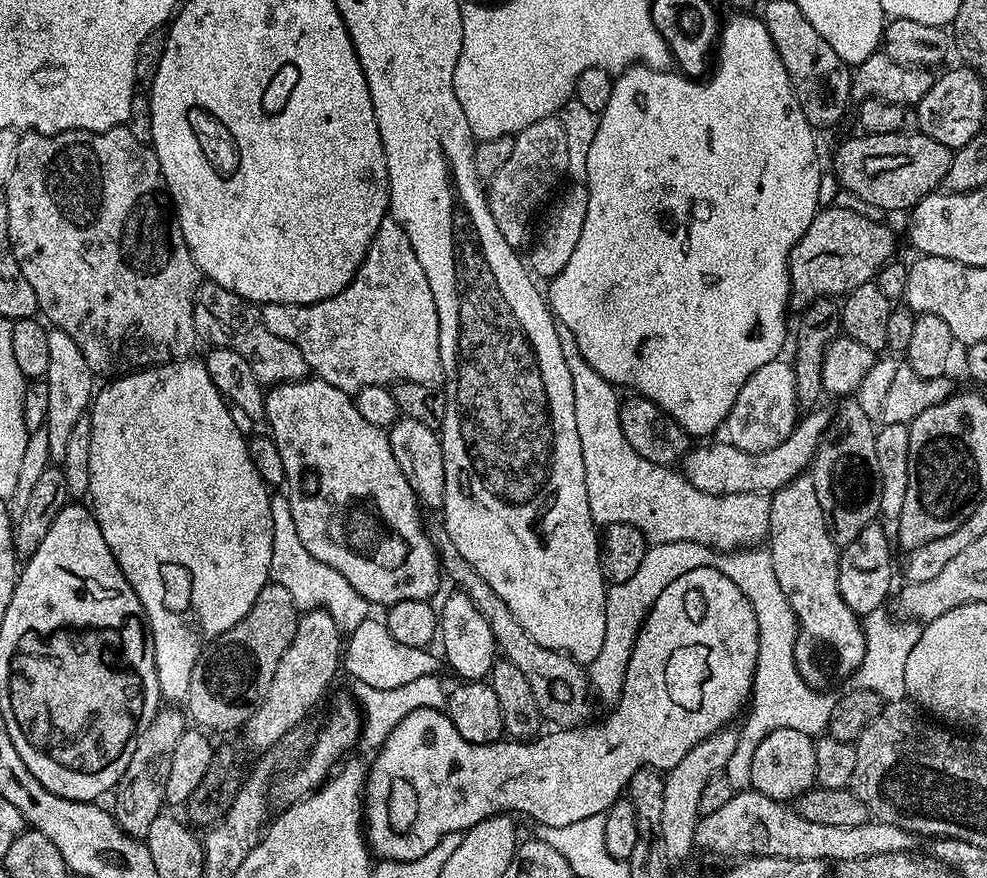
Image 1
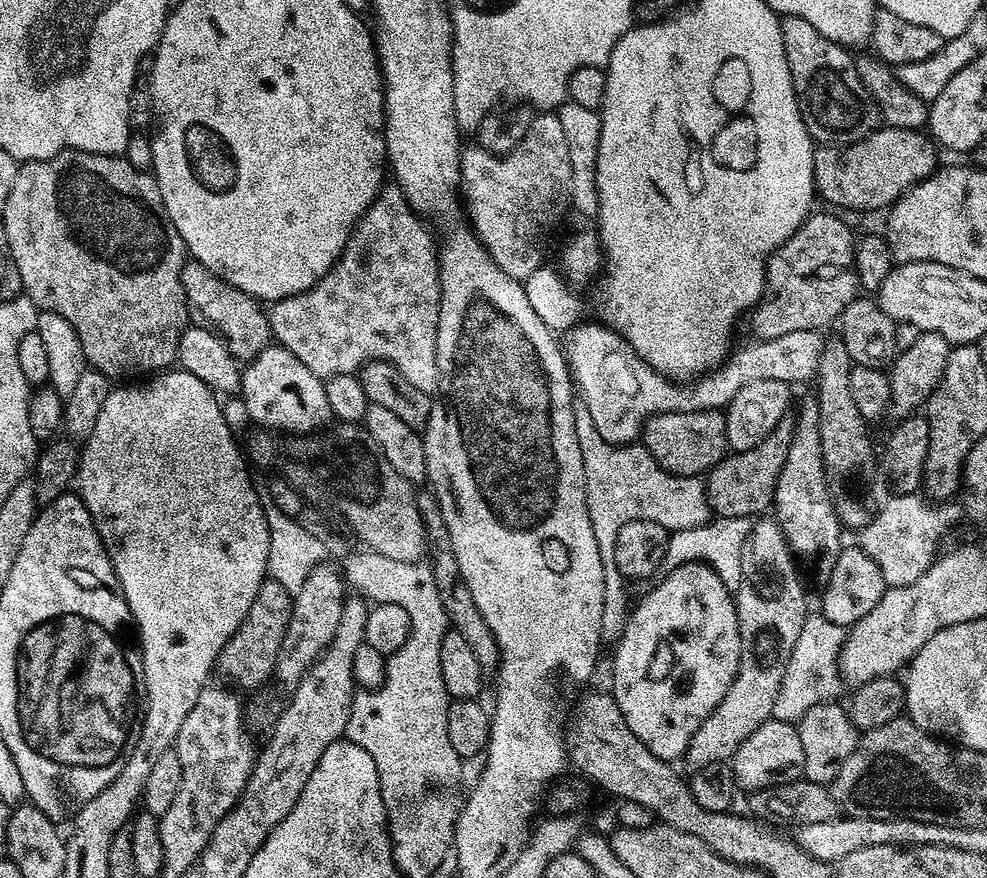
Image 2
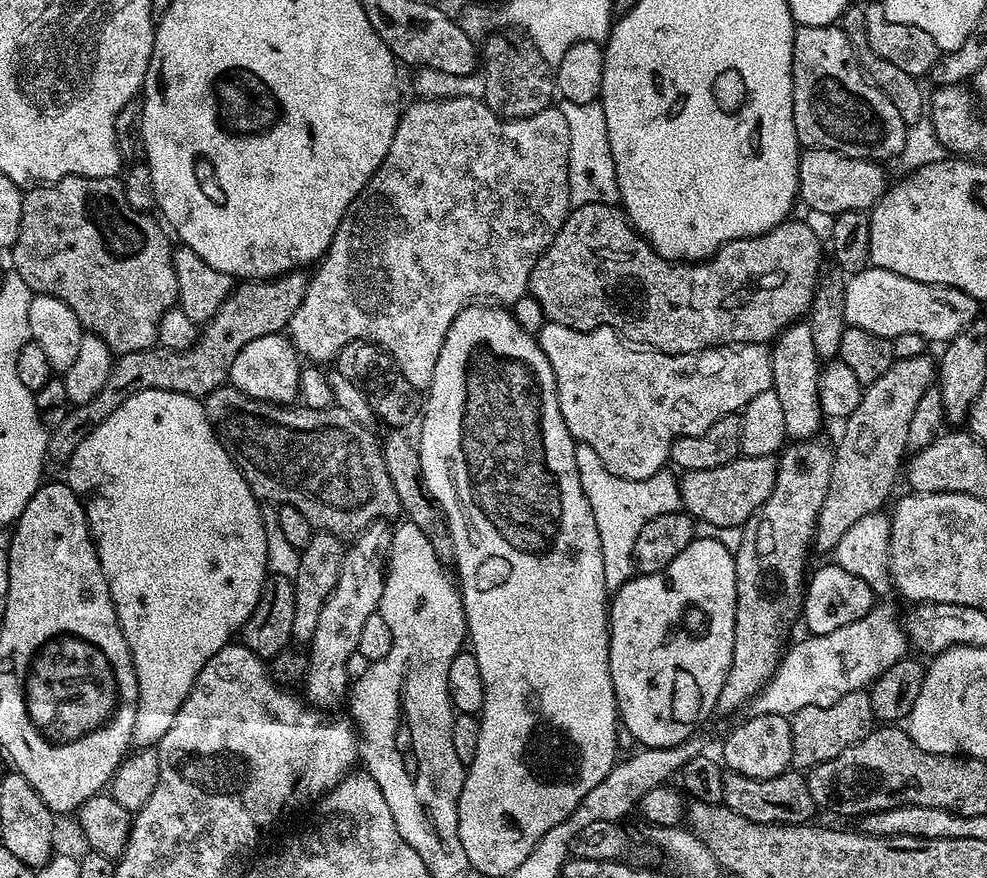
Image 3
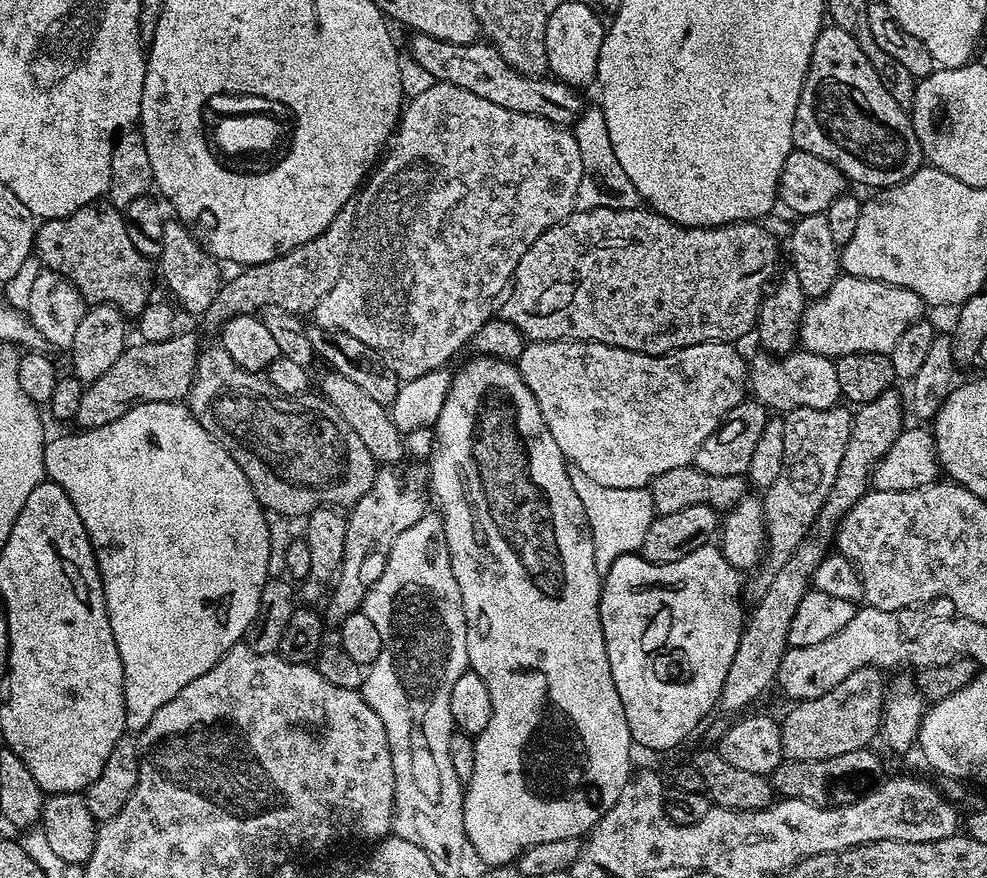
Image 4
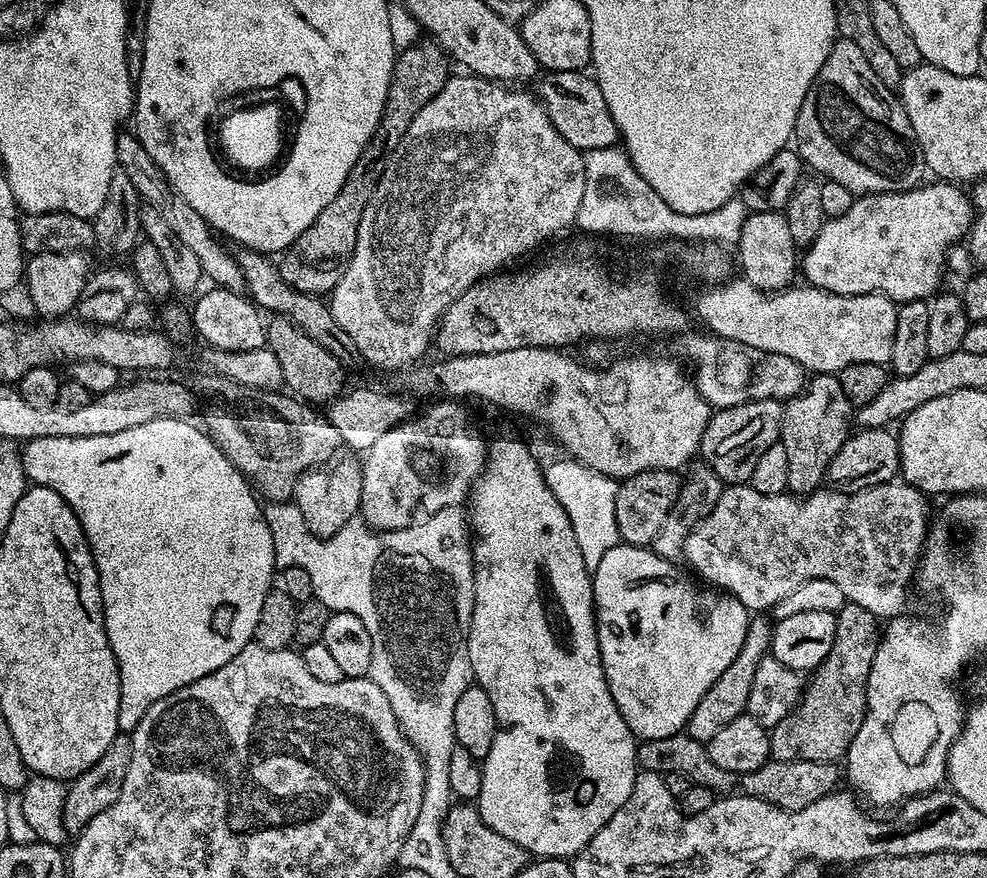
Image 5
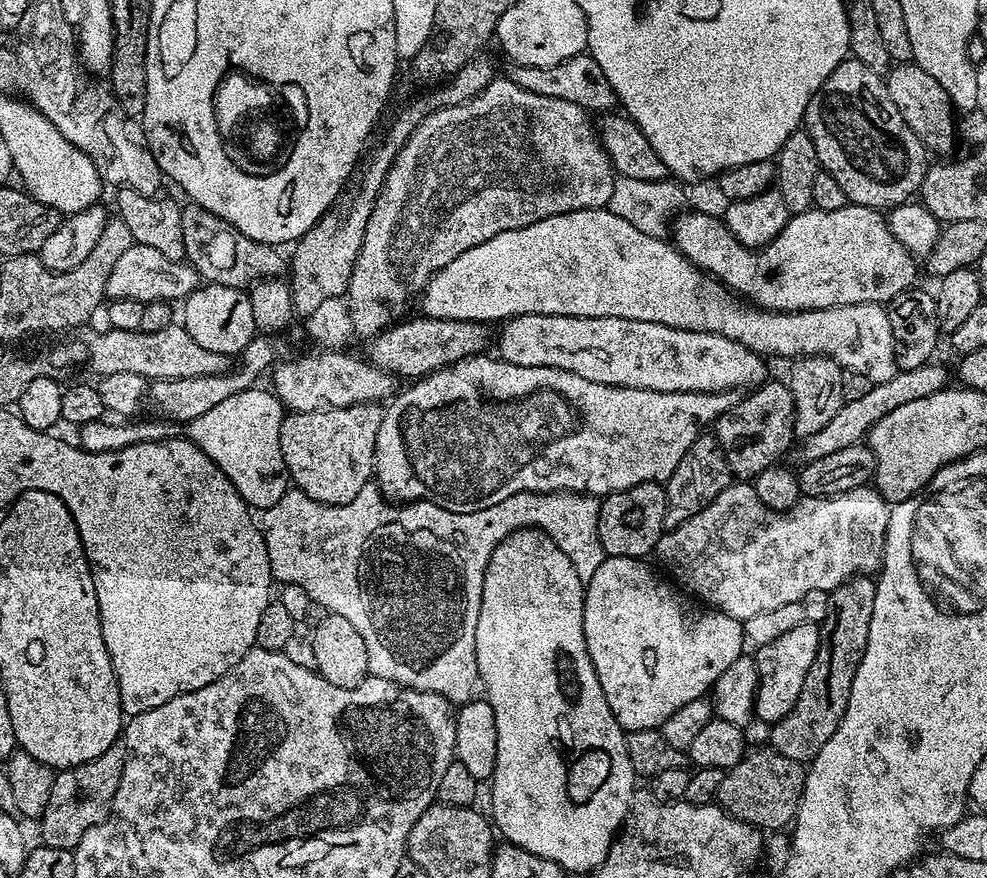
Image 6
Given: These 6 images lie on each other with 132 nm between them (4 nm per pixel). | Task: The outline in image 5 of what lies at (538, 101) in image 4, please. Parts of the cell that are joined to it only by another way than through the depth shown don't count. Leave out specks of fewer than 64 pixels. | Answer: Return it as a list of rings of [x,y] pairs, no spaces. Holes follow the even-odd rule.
[[[548,72],[539,77],[534,89],[541,104],[548,109],[550,122],[554,122],[554,130],[570,142],[580,153],[590,150],[611,148],[620,140],[620,131],[610,115],[610,106],[606,106],[606,98],[602,98],[600,85],[591,75],[579,72]]]

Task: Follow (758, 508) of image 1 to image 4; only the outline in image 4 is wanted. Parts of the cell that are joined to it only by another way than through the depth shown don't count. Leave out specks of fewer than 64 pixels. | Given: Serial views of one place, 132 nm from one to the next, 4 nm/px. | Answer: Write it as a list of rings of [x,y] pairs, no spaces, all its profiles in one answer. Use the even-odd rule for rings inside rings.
[[[569,467],[568,473],[570,482],[574,482],[574,491],[582,501],[582,510],[586,510],[586,522],[594,542],[594,566],[598,566],[601,574],[606,573],[610,566],[614,566],[614,562],[618,562],[618,558],[639,553],[646,530],[650,530],[654,519],[651,491],[647,487],[598,486],[598,482],[586,478],[582,470],[573,467]]]

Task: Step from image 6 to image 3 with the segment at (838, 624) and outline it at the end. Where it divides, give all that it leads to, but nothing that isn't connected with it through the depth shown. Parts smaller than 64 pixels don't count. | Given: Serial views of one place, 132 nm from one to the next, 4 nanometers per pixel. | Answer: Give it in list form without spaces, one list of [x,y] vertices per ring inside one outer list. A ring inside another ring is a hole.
[[[867,691],[851,692],[834,706],[806,706],[798,710],[792,721],[792,764],[800,770],[817,768],[822,762],[830,762],[830,758],[838,758],[842,750],[854,746],[862,738],[866,738],[874,727],[874,717]]]

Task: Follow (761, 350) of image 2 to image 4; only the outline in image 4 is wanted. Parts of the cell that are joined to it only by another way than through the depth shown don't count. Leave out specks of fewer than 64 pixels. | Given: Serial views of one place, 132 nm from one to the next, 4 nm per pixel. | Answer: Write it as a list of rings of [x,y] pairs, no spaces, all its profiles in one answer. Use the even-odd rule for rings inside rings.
[[[538,340],[535,342],[525,343],[522,354],[518,361],[518,367],[522,378],[526,382],[526,386],[530,390],[530,394],[534,394],[534,398],[538,402],[538,410],[542,410],[542,418],[546,422],[546,426],[550,430],[550,434],[554,434],[554,442],[558,442],[558,450],[562,450],[564,459],[569,465],[578,470],[582,470],[582,474],[586,474],[586,478],[590,478],[594,482],[598,482],[598,486],[610,486],[611,488],[643,488],[651,485],[654,478],[658,478],[658,474],[666,474],[666,470],[678,470],[679,468],[687,468],[693,463],[698,454],[698,446],[702,446],[702,442],[706,442],[706,438],[710,438],[710,434],[714,434],[714,430],[728,417],[728,414],[734,410],[734,406],[738,406],[746,399],[746,381],[748,379],[748,364],[738,353],[735,352],[732,344],[719,344],[718,342],[706,342],[705,344],[695,344],[694,346],[686,346],[678,348],[675,352],[669,352],[667,356],[651,356],[650,354],[642,354],[641,352],[631,352],[625,348],[615,348],[609,344],[595,344],[592,340]]]

